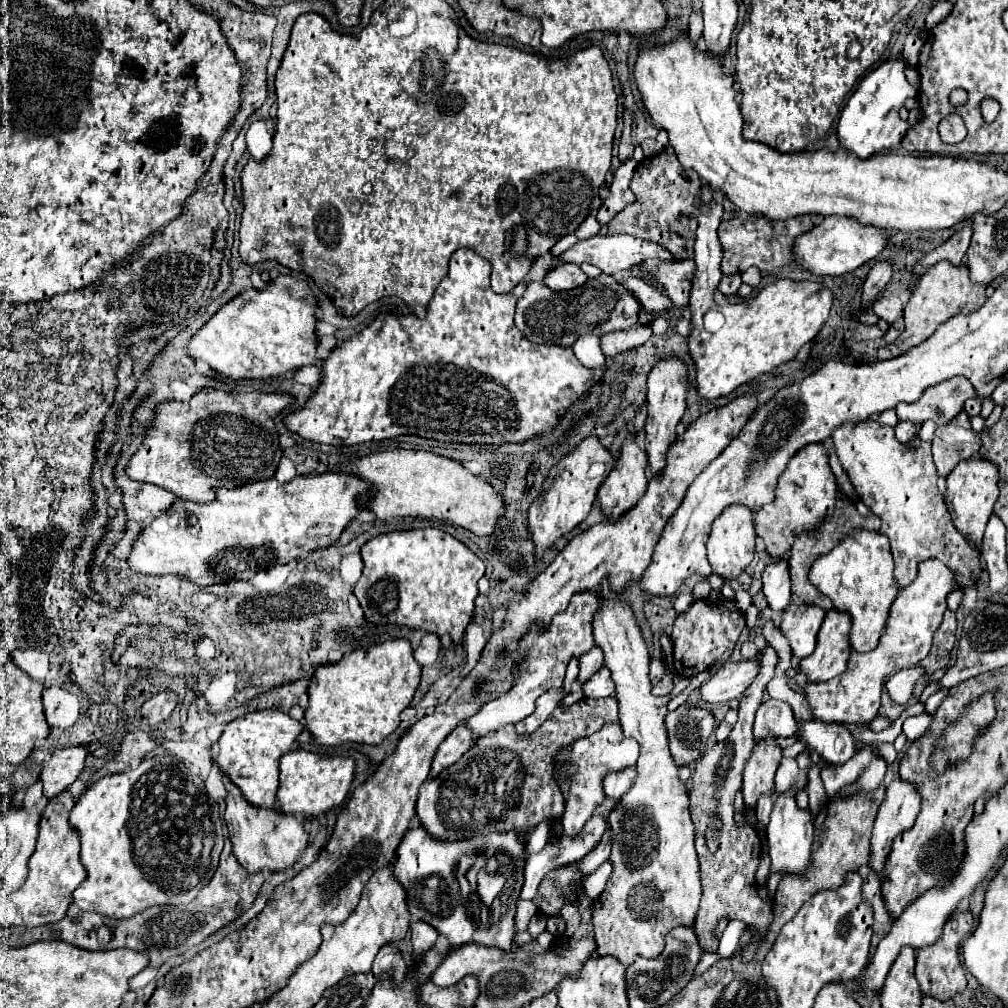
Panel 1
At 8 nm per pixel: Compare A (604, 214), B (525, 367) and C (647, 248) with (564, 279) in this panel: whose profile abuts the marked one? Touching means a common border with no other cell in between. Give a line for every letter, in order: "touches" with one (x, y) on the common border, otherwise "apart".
A: apart
B: apart
C: touches (566, 262)

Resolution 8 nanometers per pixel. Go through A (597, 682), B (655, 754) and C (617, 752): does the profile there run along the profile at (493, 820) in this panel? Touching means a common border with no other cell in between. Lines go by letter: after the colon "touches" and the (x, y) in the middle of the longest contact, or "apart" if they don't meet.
A: touches (597, 698)
B: touches (617, 708)
C: touches (590, 734)

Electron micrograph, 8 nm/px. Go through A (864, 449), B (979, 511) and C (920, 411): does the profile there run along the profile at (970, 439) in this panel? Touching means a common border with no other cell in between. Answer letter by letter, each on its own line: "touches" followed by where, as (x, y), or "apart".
A: touches (932, 459)
B: touches (959, 462)
C: touches (950, 420)

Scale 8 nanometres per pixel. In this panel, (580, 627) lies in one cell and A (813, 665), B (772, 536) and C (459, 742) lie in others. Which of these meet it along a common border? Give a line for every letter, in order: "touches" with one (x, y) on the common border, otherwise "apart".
A: apart
B: apart
C: touches (469, 730)

